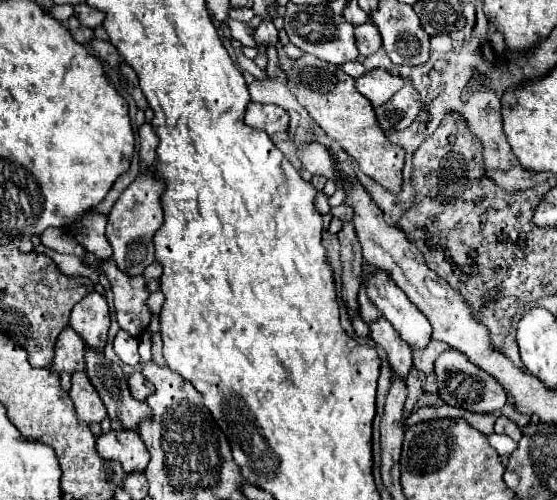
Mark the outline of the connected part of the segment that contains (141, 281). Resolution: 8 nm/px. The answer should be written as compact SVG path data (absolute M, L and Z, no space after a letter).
M102 261L100 269L106 273L112 293L114 293L114 307L116 307L116 321L120 329L126 329L132 337L140 337L148 323L150 323L150 311L146 307L146 279L144 277L128 277L122 273L116 263Z

